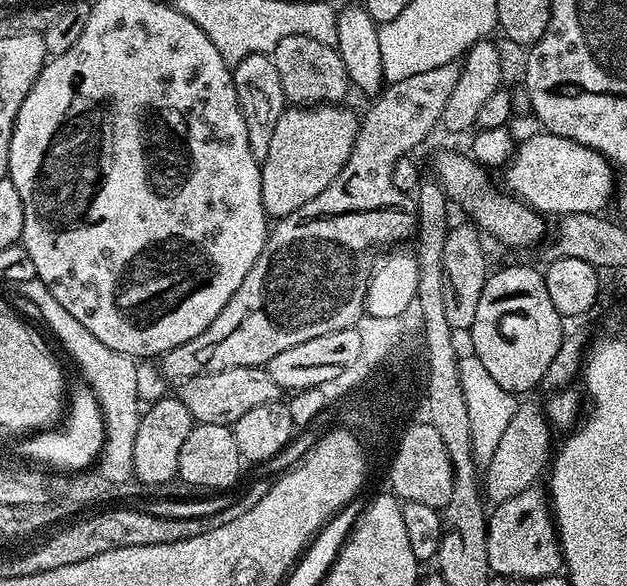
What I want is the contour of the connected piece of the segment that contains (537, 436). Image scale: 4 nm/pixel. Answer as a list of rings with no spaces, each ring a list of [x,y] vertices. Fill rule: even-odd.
[[[519,404],[492,459],[484,466],[484,497],[487,502],[491,501],[495,506],[504,503],[504,499],[512,499],[512,495],[520,495],[520,491],[531,488],[541,473],[543,476],[552,453],[550,433],[552,434],[552,426],[541,404]]]

